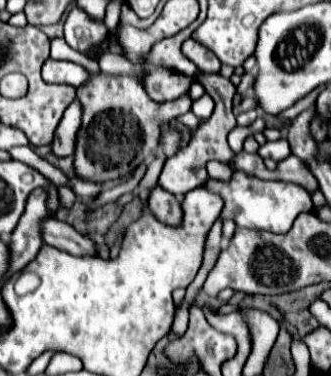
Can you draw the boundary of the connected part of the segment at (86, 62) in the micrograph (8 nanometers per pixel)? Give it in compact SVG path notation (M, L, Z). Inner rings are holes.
M64 38L51 40L50 57L56 59L56 61L72 61L72 63L78 63L78 65L82 65L84 69L90 69L90 71L96 71L96 69L98 69L98 63L96 63L96 61L92 61L92 59L84 57L82 53L70 49L70 47L66 45Z

